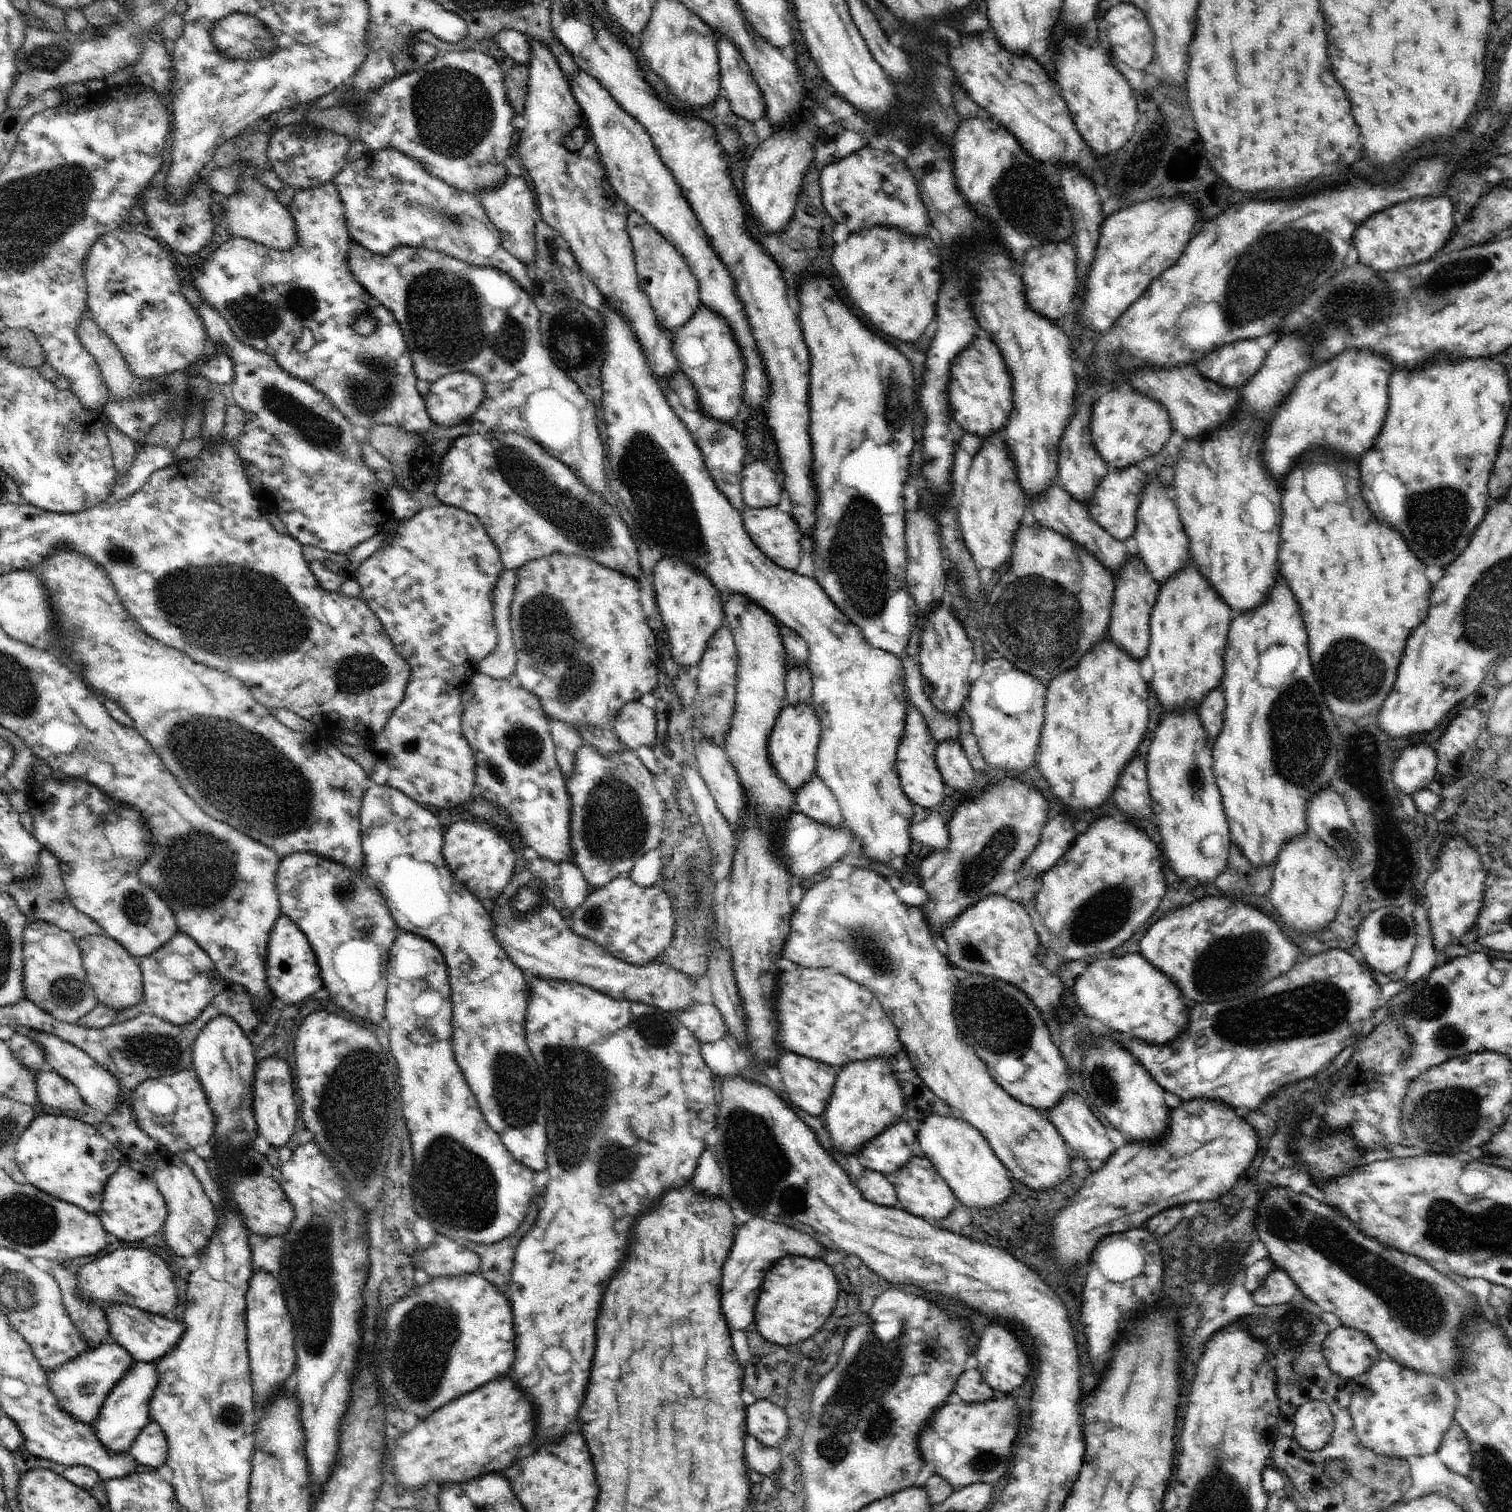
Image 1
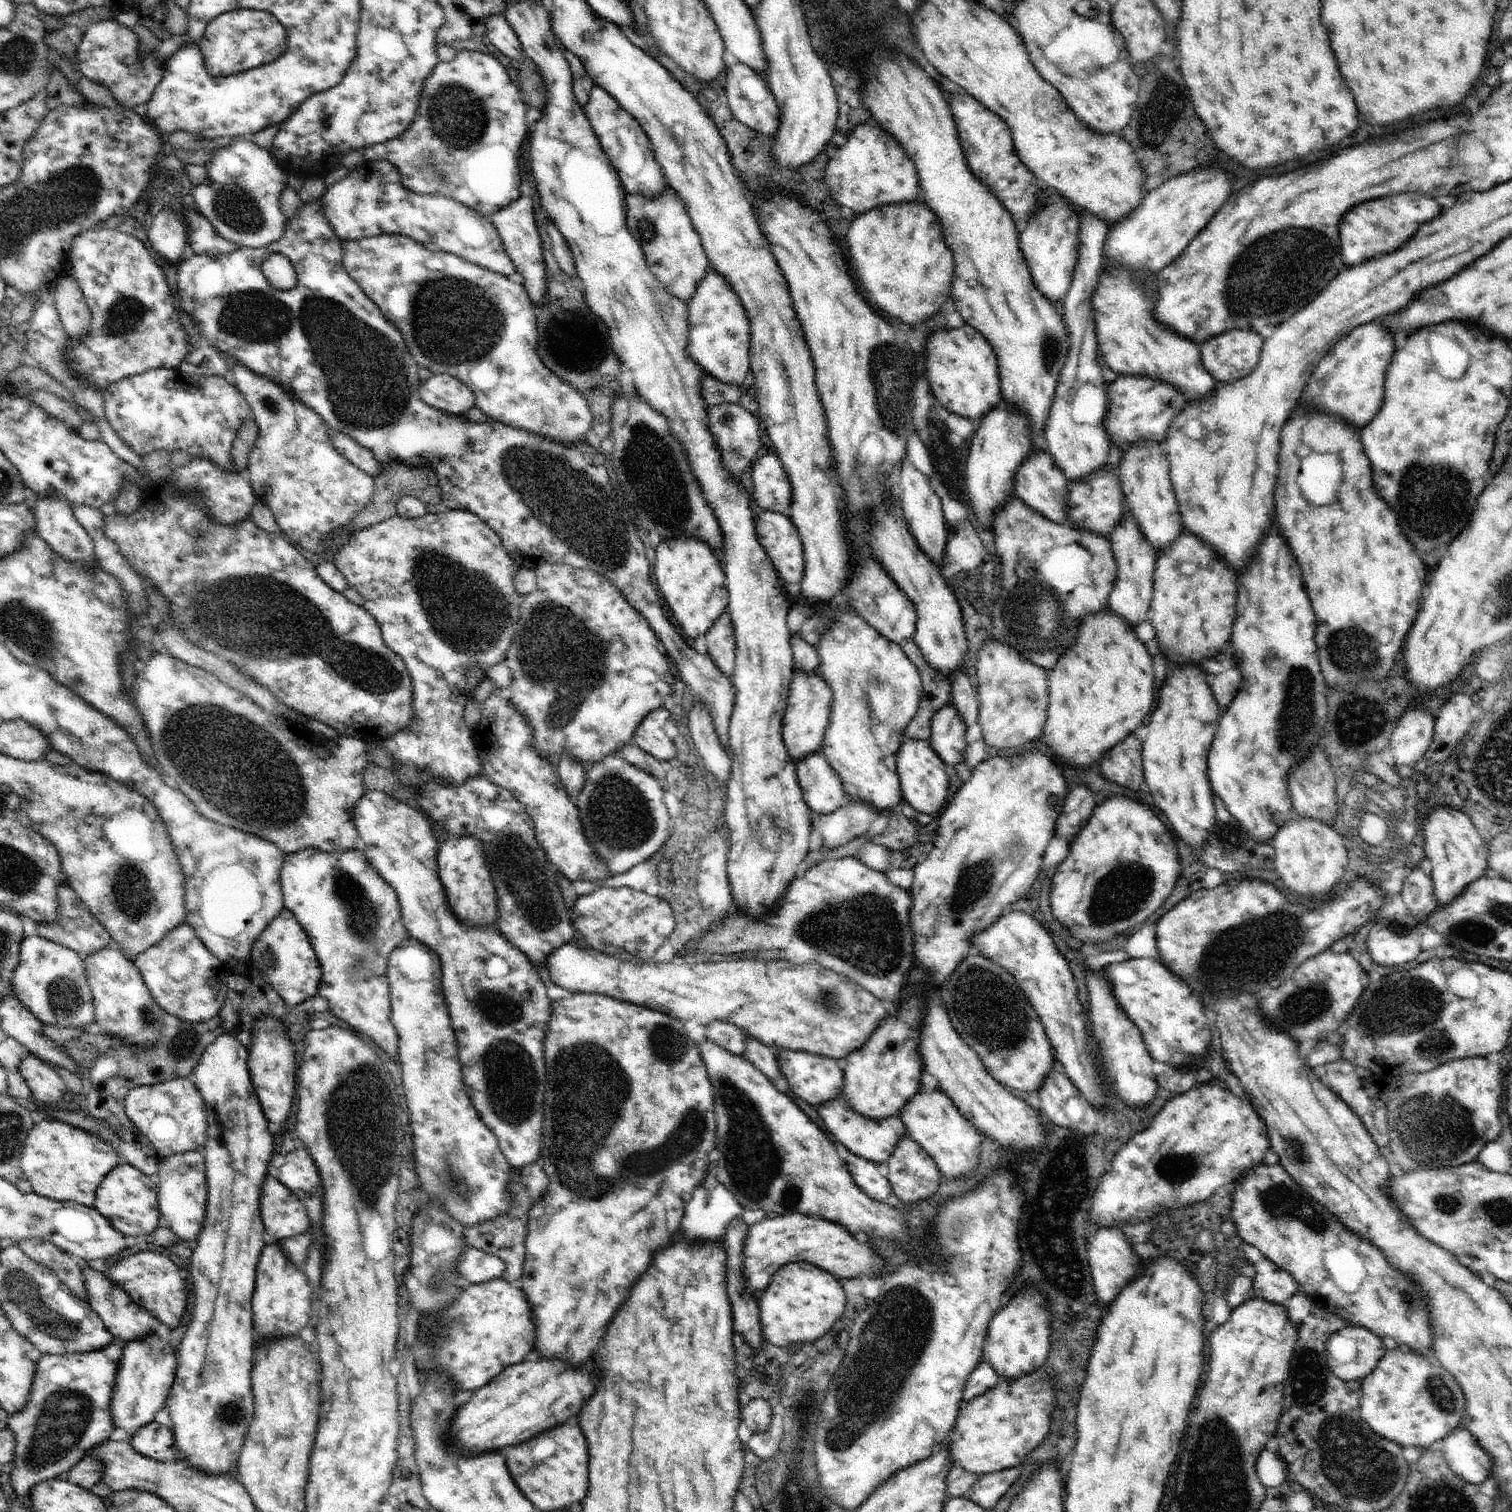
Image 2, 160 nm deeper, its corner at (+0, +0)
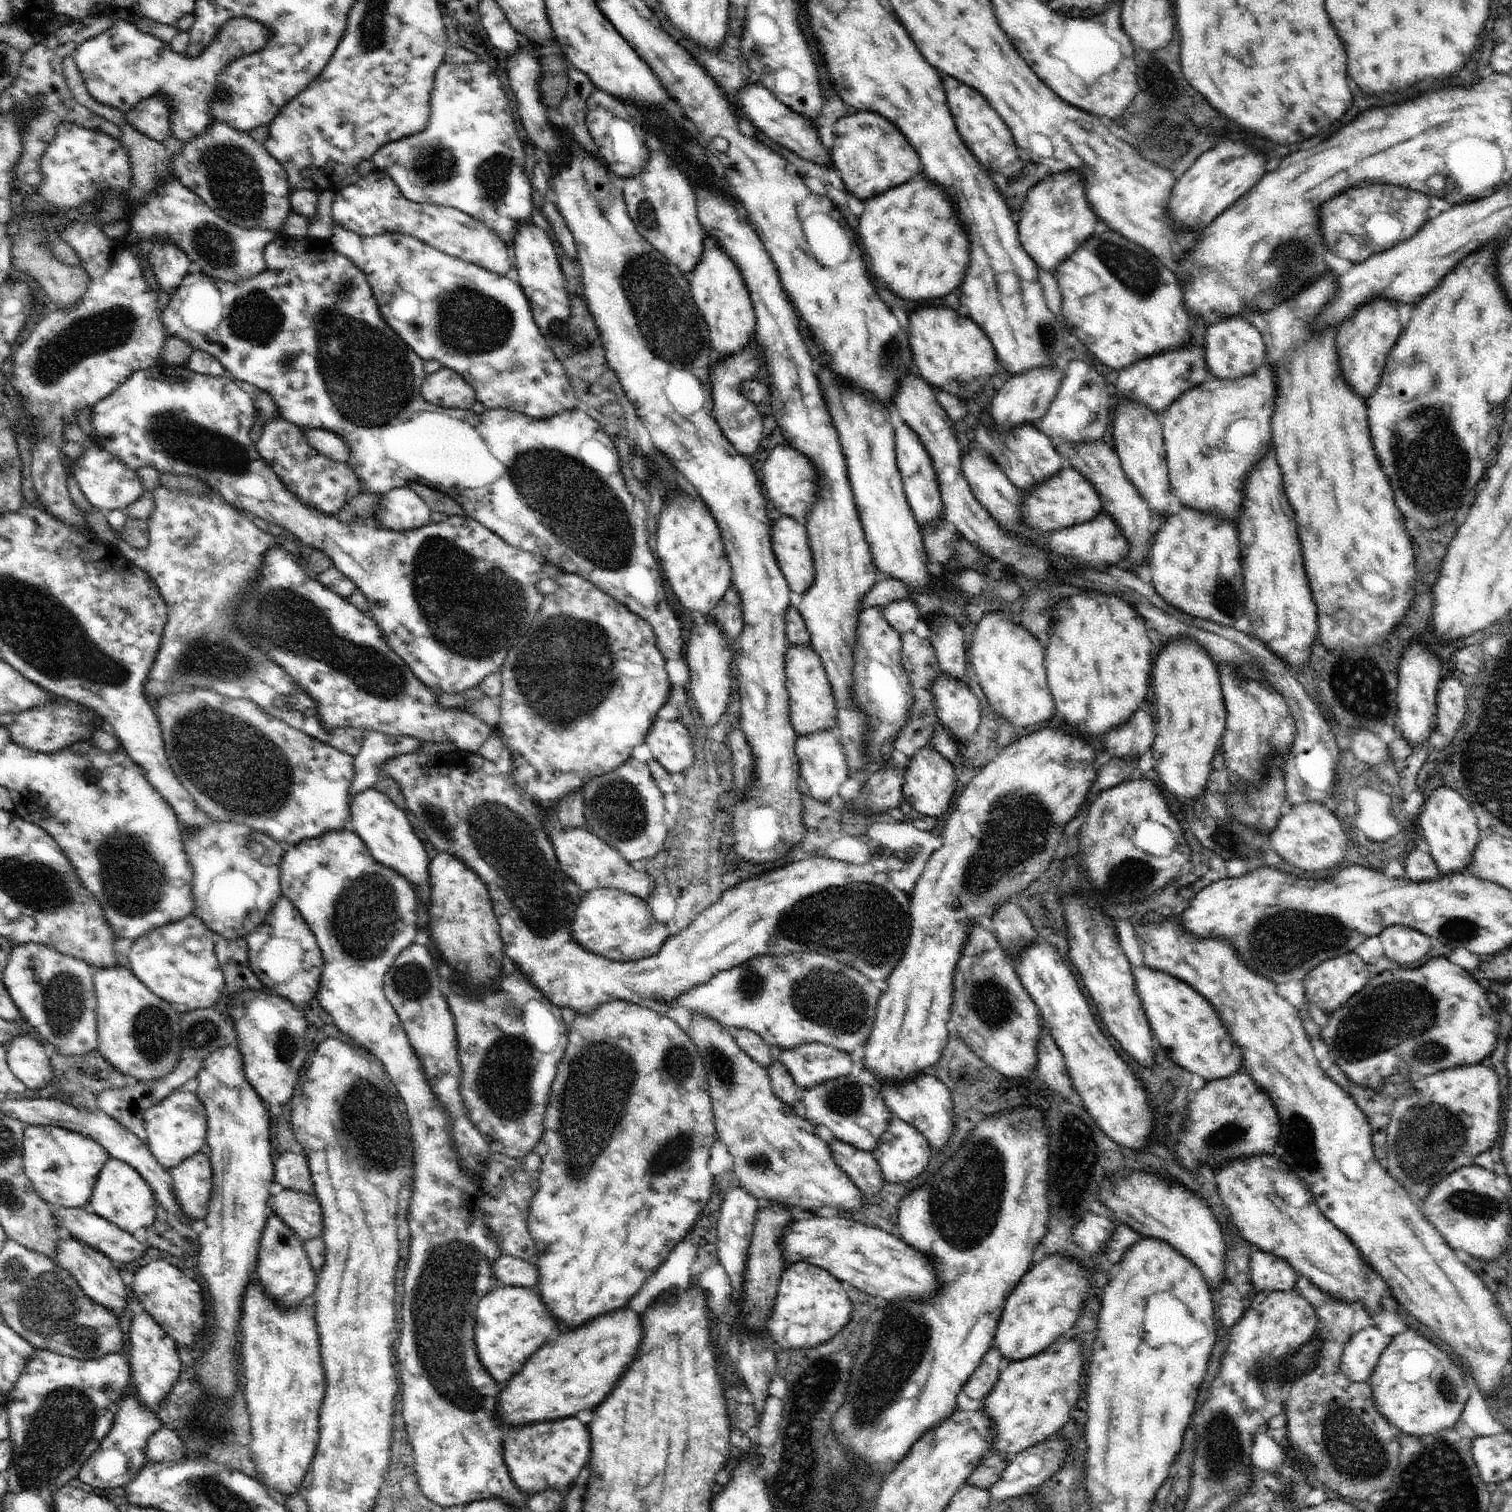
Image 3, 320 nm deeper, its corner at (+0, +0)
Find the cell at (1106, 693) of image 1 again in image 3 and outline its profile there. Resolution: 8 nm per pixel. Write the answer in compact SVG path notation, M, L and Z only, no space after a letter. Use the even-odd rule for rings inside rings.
M1082 592L1078 596L1068 596L1056 604L1049 630L1050 644L1046 648L1044 662L1048 688L1056 702L1056 716L1064 718L1064 722L1070 722L1070 726L1076 726L1078 734L1090 736L1089 739L1096 742L1100 736L1104 736L1104 732L1126 722L1144 702L1152 676L1152 642L1148 638L1146 622L1126 600L1122 602L1122 598L1114 594ZM1058 612L1072 612L1072 616L1068 620L1062 620Z

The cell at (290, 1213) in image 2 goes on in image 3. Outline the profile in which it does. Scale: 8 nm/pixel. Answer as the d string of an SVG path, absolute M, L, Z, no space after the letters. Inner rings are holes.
M282 1189L270 1201L272 1211L304 1242L323 1233L323 1212L315 1194Z

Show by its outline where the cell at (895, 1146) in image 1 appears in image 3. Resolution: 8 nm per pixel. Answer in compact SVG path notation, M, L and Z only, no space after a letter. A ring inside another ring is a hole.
M847 1074L804 1089L802 1094L806 1119L830 1128L836 1139L850 1143L856 1148L872 1152L878 1150L879 1138L889 1125L892 1116L891 1109L886 1106L880 1090Z

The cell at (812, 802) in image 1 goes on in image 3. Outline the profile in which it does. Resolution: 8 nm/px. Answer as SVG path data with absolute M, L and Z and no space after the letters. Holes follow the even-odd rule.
M831 729L821 730L799 736L795 744L799 758L799 790L820 802L838 795L838 788L849 778L848 763L842 743L836 739Z

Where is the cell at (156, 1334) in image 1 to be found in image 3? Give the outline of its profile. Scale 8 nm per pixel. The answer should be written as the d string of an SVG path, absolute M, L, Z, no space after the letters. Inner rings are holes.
M61 1233L61 1238L57 1240L56 1254L53 1256L58 1265L66 1269L82 1287L82 1290L94 1302L104 1305L110 1309L117 1317L120 1316L126 1299L126 1285L120 1277L117 1264L93 1246L87 1245L84 1241L78 1241L73 1236Z

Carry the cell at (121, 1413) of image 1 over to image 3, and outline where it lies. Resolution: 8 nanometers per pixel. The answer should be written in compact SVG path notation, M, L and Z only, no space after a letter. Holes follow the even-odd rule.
M146 1311L136 1315L130 1327L130 1354L131 1368L130 1385L135 1388L135 1400L143 1409L159 1409L169 1390L176 1384L181 1373L181 1359L184 1356L176 1347L177 1342L162 1330L161 1326Z

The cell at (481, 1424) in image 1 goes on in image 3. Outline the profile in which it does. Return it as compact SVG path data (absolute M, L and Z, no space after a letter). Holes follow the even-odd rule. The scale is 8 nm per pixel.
M628 1308L616 1310L614 1314L604 1314L602 1318L594 1318L594 1322L586 1322L586 1326L580 1326L578 1330L566 1330L558 1336L554 1334L540 1350L537 1350L528 1362L521 1368L514 1378L511 1378L506 1386L503 1386L499 1394L499 1404L496 1412L506 1428L512 1425L530 1423L543 1423L552 1418L566 1418L576 1416L580 1410L592 1410L600 1406L610 1390L618 1384L618 1378L626 1372L626 1366L634 1362L634 1354L638 1354L638 1346L642 1340L642 1326L640 1316Z

